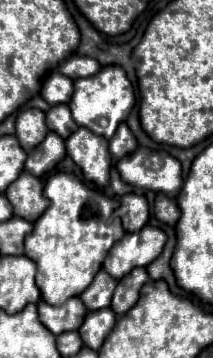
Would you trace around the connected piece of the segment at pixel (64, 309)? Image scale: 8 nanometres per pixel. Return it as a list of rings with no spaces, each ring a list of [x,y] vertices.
[[[75,296],[65,300],[65,304],[45,304],[43,300],[37,302],[39,308],[39,320],[57,336],[61,332],[69,332],[69,330],[77,330],[81,326],[81,320],[87,314],[87,308],[83,306],[83,302]]]

